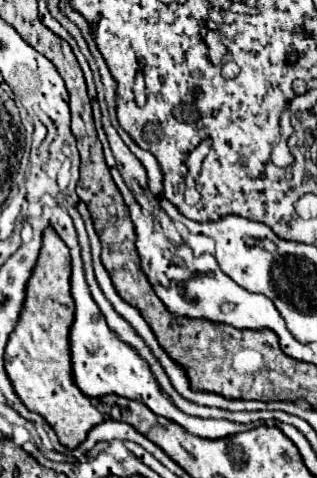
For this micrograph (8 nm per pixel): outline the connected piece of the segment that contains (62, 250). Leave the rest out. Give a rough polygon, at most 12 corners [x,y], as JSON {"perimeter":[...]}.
{"perimeter":[[44,231],[6,345],[22,403],[76,449],[112,415],[72,379],[70,249]]}

